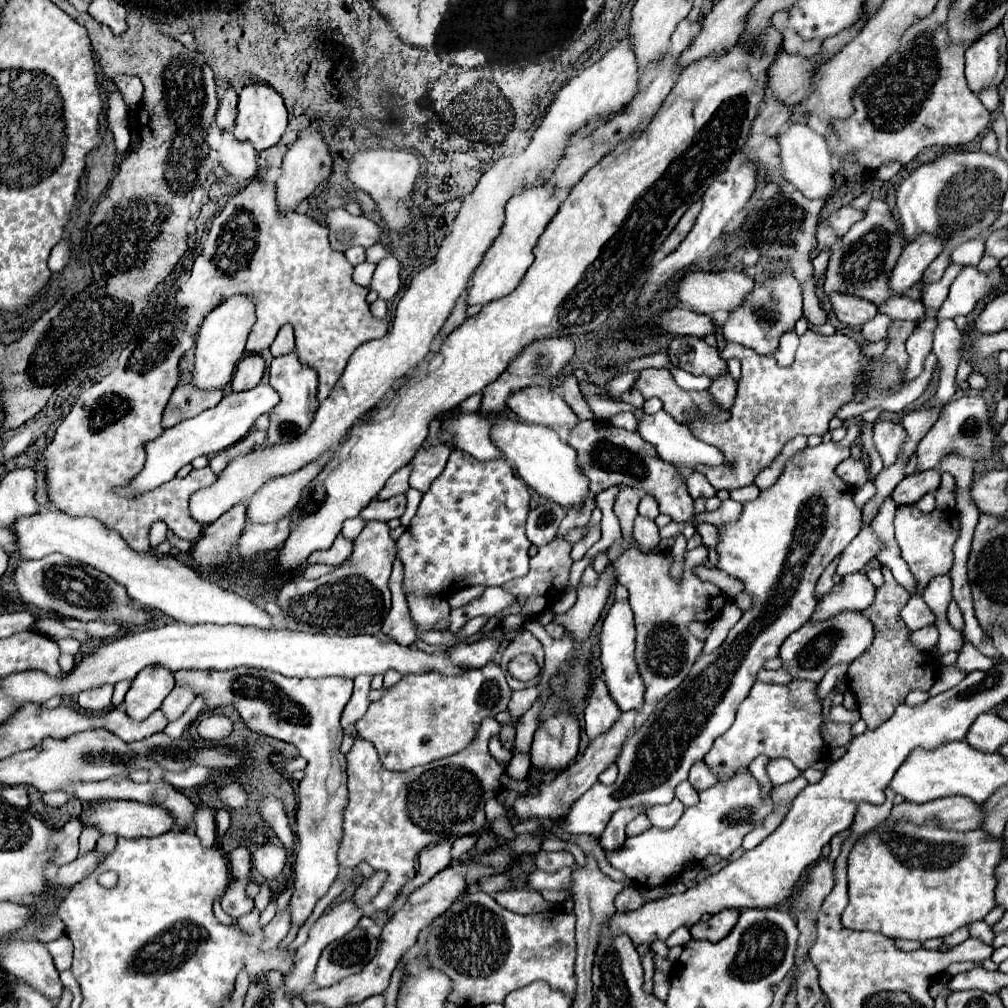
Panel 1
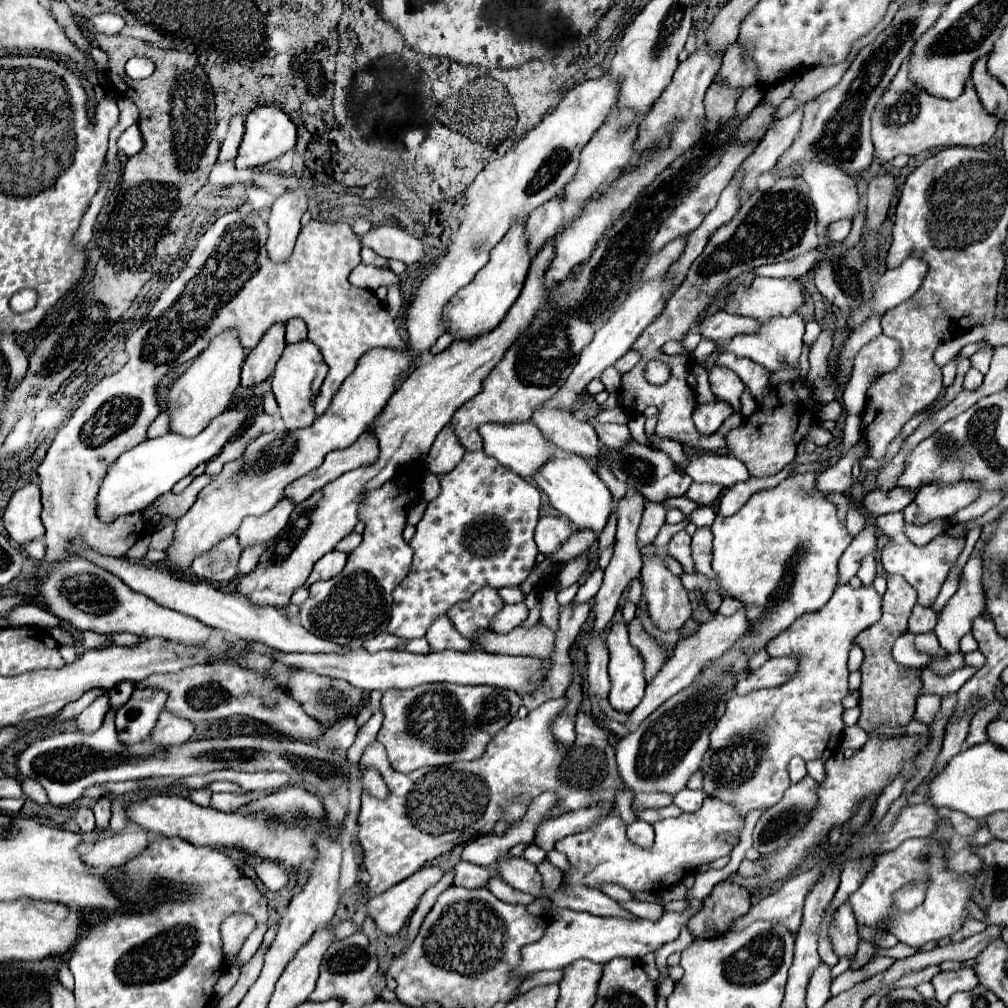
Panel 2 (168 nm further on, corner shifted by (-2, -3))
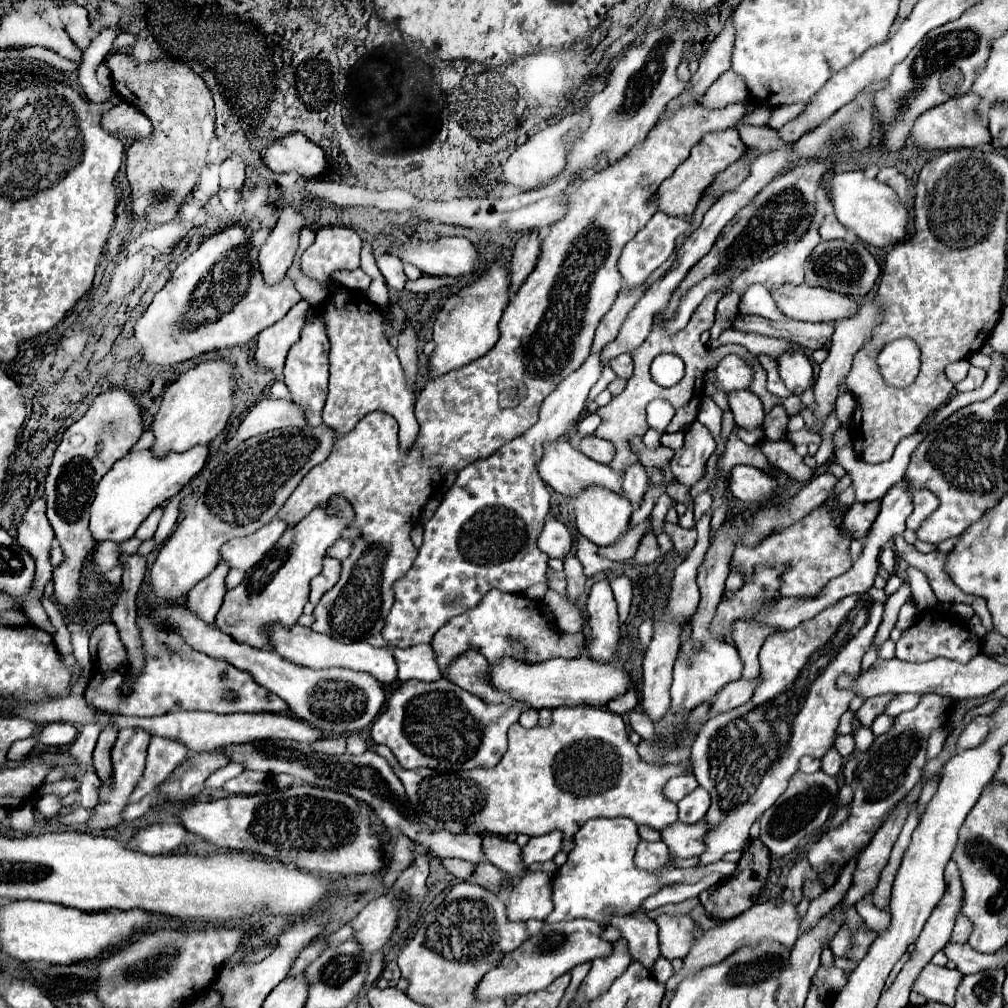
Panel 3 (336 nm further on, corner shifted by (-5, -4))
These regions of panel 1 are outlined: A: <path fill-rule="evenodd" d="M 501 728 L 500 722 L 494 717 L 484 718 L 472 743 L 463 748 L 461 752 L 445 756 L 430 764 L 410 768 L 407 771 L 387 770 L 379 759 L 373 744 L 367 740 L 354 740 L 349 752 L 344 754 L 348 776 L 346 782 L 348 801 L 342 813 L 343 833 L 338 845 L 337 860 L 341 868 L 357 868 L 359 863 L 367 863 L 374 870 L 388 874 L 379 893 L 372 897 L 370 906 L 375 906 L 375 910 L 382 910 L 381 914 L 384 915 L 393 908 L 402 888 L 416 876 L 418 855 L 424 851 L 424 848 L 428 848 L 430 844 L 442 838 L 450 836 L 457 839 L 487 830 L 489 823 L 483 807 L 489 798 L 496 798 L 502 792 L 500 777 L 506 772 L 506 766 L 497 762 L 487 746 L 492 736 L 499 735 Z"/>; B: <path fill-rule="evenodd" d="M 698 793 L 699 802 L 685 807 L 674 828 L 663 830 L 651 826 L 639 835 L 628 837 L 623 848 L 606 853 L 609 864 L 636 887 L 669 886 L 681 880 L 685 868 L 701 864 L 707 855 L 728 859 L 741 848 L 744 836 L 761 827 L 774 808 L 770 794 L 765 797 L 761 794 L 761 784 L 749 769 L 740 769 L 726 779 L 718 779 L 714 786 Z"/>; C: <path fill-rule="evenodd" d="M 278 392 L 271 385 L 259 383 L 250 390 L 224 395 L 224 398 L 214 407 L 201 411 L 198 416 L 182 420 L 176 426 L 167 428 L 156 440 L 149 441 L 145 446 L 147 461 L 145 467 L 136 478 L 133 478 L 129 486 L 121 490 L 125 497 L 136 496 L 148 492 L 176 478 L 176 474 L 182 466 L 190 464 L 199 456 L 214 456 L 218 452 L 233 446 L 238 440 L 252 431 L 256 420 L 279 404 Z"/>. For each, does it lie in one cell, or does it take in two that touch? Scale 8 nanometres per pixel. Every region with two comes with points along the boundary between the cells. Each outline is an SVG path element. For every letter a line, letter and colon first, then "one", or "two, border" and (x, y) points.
A: one
B: one
C: one

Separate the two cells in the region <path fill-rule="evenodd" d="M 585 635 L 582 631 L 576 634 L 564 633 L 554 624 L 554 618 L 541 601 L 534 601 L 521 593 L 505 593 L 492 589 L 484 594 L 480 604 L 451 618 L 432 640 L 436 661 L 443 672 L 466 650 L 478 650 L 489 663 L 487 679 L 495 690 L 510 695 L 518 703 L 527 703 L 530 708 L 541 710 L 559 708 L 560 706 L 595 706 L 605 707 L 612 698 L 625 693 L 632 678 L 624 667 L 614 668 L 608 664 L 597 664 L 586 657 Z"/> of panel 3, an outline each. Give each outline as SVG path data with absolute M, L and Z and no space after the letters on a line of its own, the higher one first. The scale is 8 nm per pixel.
M492 589L484 594L480 604L451 618L432 640L436 661L443 672L466 650L478 650L489 665L501 658L510 657L526 663L538 663L549 658L572 659L582 655L585 649L585 635L564 633L554 624L554 618L541 601L534 601L521 593L505 593Z
M584 652L572 659L549 658L538 663L501 658L489 665L487 679L495 690L510 695L518 703L527 703L535 710L577 705L605 707L612 698L625 693L633 681L624 667L614 668L608 664L594 663Z

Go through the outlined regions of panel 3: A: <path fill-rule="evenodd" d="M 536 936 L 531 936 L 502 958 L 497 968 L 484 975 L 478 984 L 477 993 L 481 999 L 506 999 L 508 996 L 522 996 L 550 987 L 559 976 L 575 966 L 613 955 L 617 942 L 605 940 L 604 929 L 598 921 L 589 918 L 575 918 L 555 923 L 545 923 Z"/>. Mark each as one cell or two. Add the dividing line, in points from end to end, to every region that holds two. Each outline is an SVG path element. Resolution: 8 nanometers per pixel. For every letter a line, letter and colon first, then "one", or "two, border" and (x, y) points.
A: one

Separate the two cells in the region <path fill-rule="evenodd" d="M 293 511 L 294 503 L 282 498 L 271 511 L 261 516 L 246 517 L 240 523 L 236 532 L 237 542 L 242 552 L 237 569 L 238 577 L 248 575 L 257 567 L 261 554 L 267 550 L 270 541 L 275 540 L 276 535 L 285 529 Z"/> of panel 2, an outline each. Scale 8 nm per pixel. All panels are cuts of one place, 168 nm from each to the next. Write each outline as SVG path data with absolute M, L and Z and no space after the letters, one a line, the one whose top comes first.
M282 498L264 515L246 517L236 532L241 552L259 544L269 545L270 541L275 540L276 535L285 529L293 511L294 503Z
M259 544L258 546L242 551L237 569L238 577L248 575L248 573L251 573L257 567L257 562L261 554L264 554L268 546L268 544Z

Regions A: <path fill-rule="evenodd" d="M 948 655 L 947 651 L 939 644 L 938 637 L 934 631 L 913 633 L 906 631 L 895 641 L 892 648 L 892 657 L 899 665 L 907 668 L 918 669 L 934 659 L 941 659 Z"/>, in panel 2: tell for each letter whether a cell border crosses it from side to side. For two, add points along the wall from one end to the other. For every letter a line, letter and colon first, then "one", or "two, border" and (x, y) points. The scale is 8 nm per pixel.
A: two, border (914, 636), (914, 646), (931, 658)

